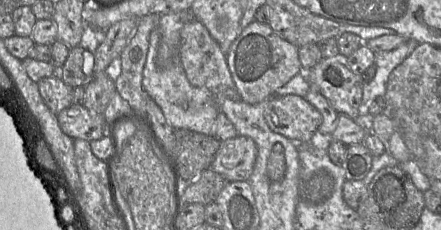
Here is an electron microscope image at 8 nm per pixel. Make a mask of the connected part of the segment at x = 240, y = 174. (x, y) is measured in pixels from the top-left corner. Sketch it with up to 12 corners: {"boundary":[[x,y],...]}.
{"boundary":[[249,137],[221,141],[210,166],[228,182],[248,181],[258,148]]}

